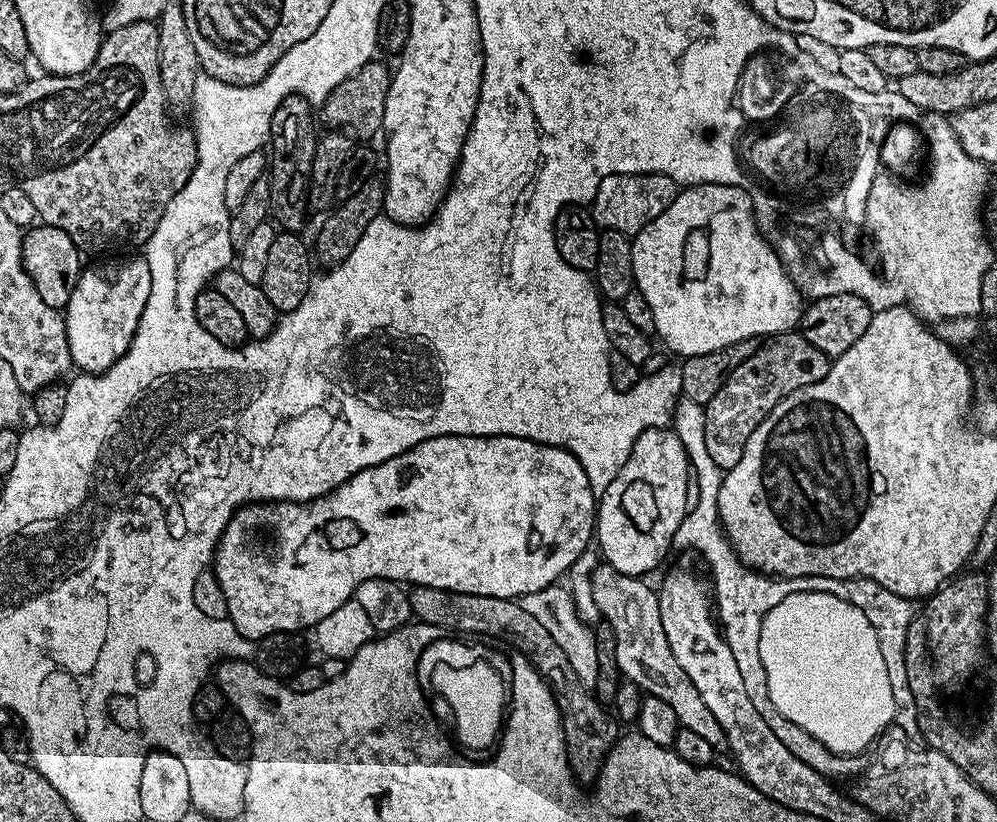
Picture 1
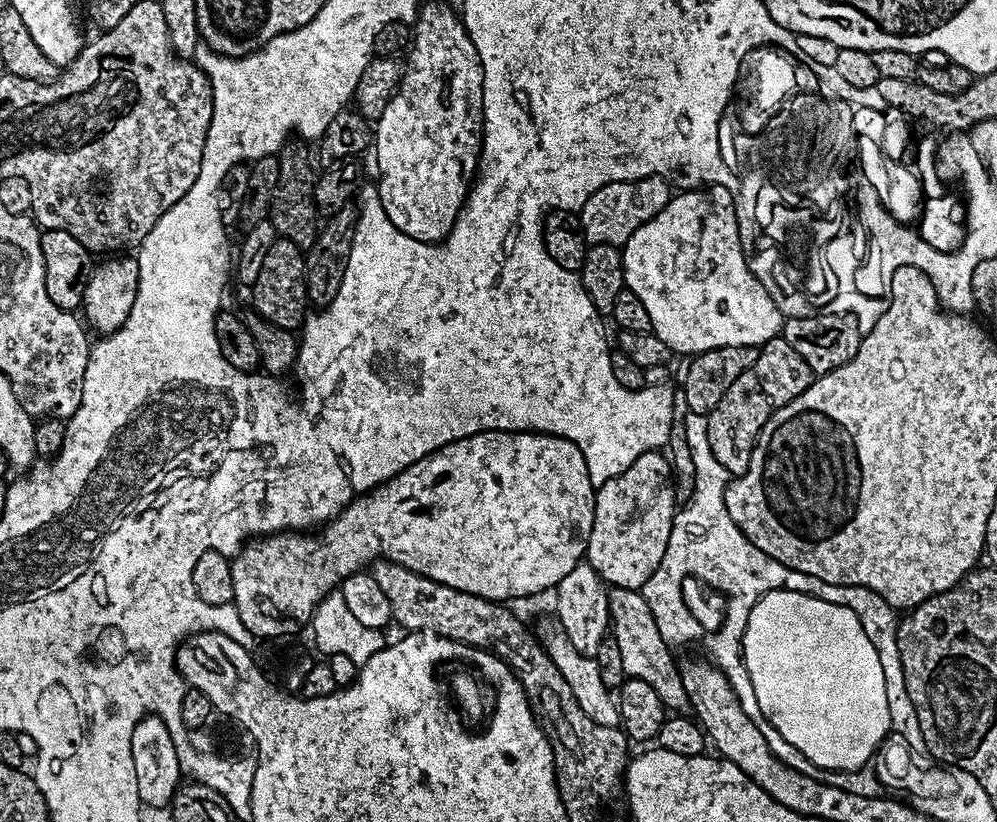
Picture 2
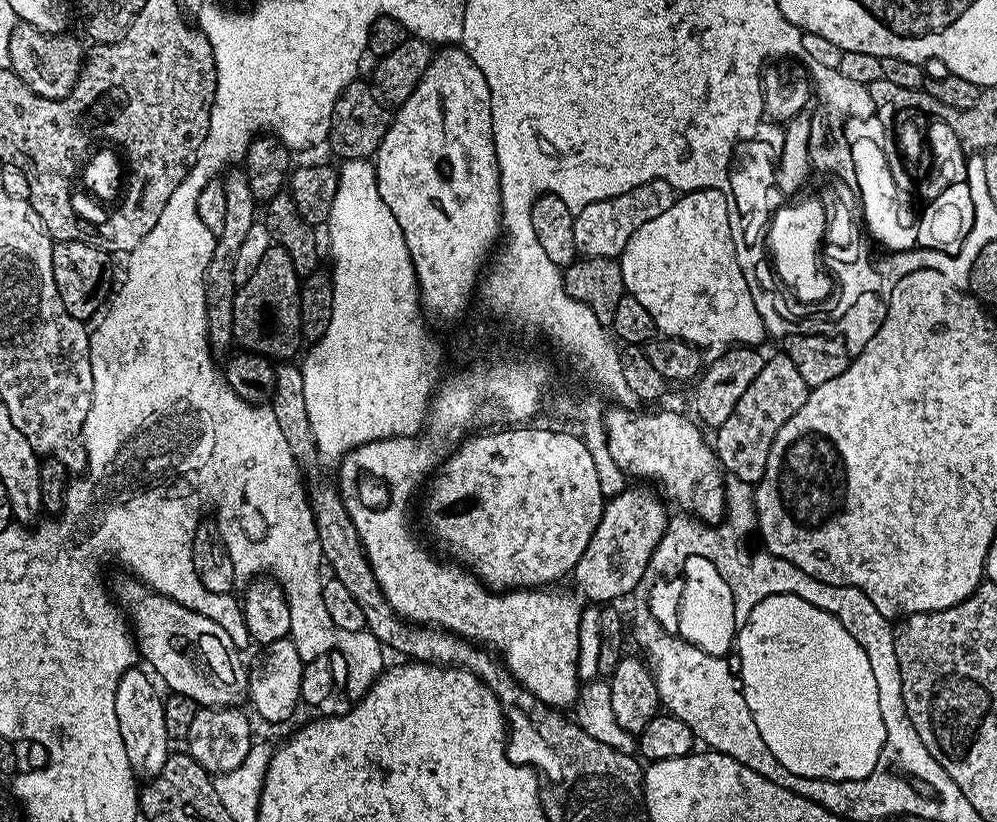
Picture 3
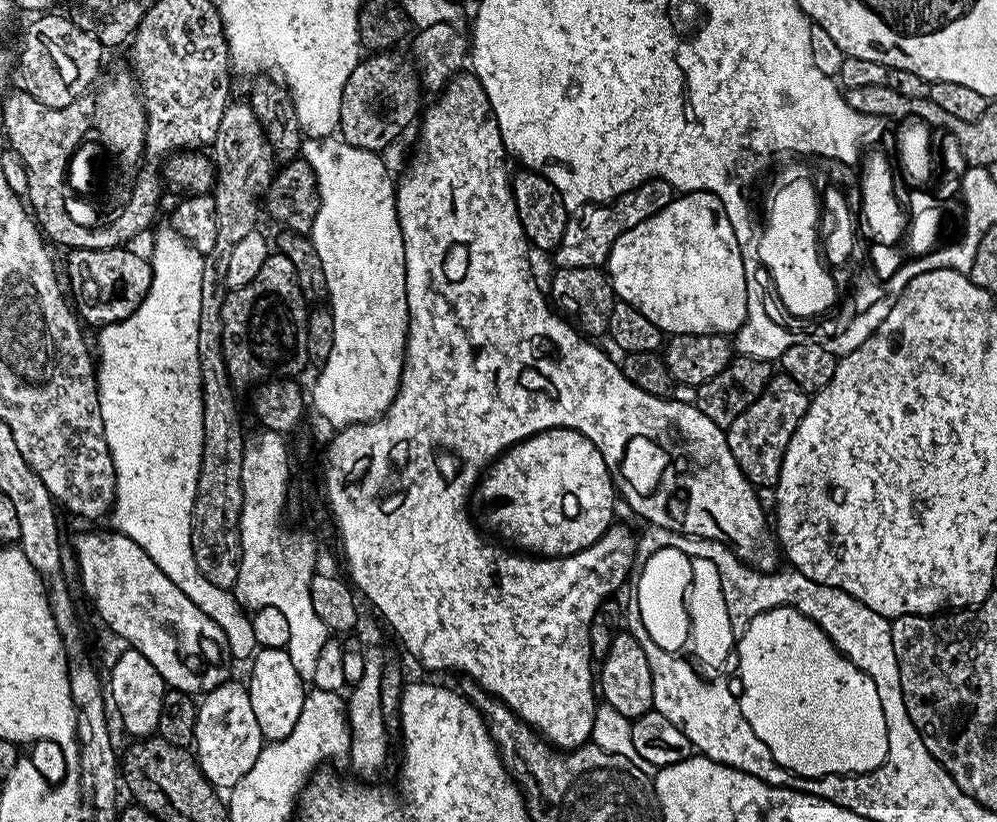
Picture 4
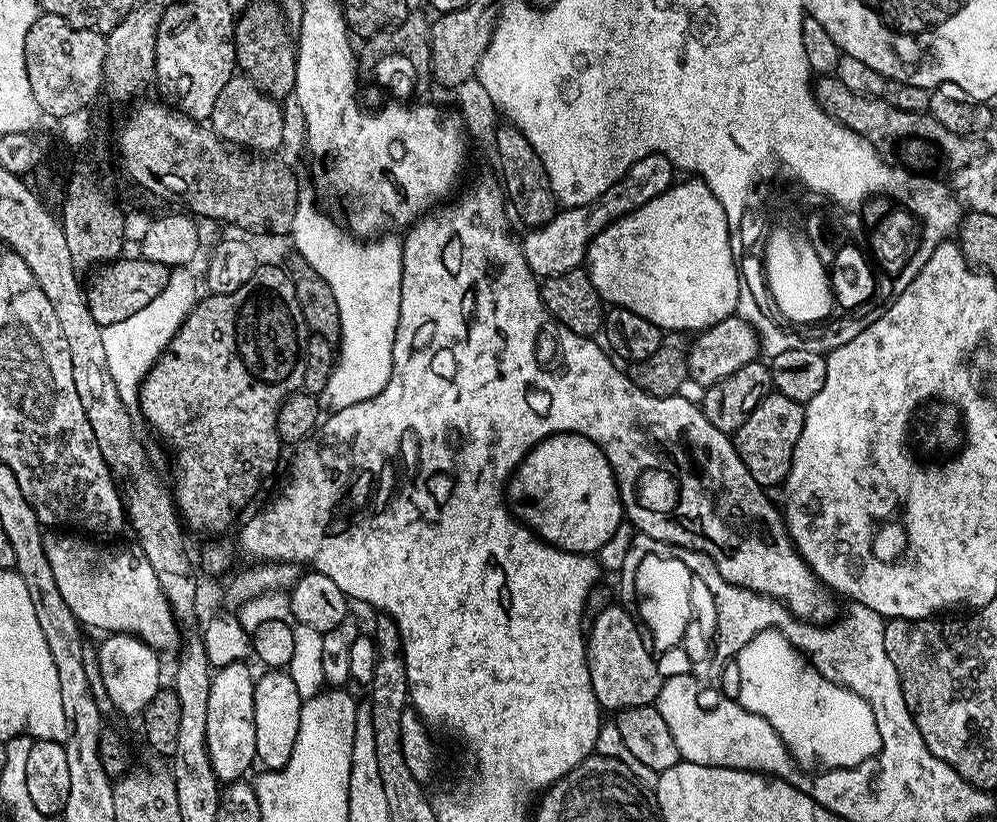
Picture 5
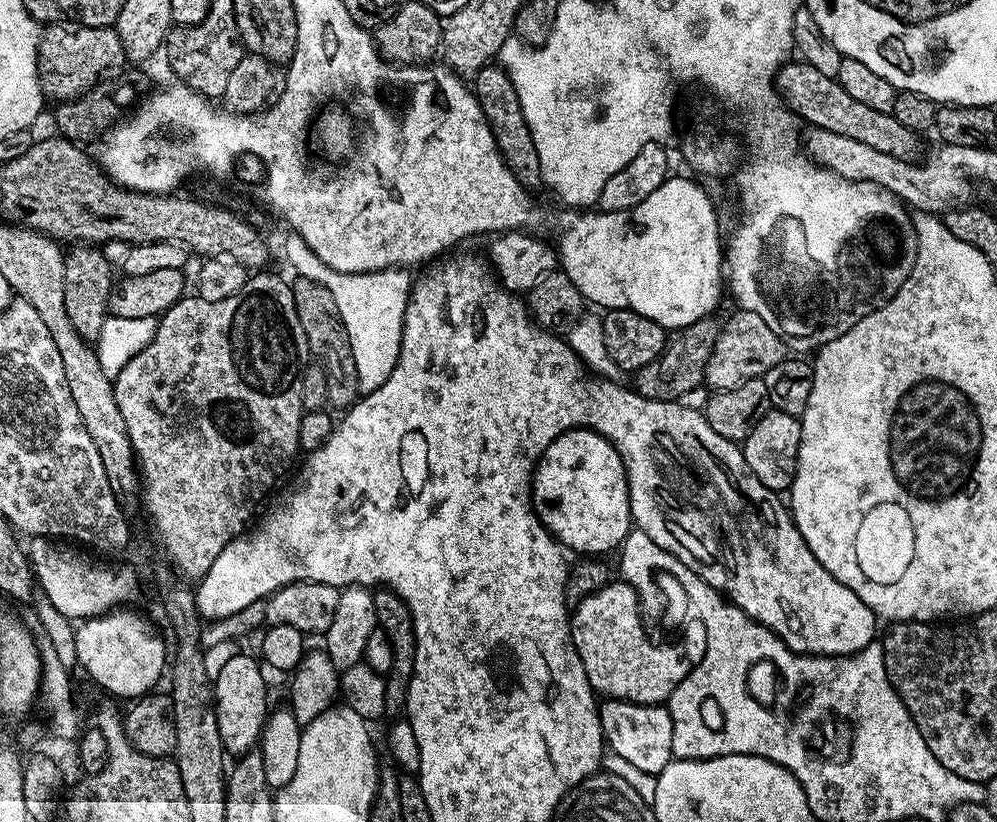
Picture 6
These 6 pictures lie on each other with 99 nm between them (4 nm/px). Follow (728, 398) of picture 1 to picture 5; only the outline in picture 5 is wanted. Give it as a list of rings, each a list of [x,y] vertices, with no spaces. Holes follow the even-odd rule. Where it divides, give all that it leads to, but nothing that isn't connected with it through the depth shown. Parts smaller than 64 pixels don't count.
[[[771,391],[762,402],[758,402],[756,409],[750,414],[746,422],[734,433],[736,453],[742,458],[746,470],[765,490],[783,485],[788,479],[788,471],[794,458],[794,446],[802,434],[804,425],[805,405],[794,402],[794,398],[786,398],[786,394]]]

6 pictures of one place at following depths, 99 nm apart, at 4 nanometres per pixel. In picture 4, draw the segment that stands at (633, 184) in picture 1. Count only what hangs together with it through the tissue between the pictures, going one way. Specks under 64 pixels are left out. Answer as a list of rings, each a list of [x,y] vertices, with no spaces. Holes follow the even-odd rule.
[[[641,186],[624,192],[618,198],[607,202],[596,202],[591,206],[577,207],[569,215],[566,222],[566,234],[562,234],[562,242],[555,250],[555,267],[600,268],[607,265],[608,255],[614,242],[618,242],[618,238],[622,238],[626,230],[638,226],[638,222],[646,222],[646,218],[650,215],[648,190],[647,187]]]

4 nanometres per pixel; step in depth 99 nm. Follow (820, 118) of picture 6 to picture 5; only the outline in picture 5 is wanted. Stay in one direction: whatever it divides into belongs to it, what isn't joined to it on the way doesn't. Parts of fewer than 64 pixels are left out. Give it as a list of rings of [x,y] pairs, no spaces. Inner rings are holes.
[[[824,74],[819,77],[820,80],[815,81],[814,95],[816,103],[822,110],[826,110],[826,114],[833,116],[839,124],[846,126],[850,130],[854,130],[858,134],[862,134],[862,138],[866,138],[870,143],[877,146],[885,146],[884,144],[893,144],[900,146],[903,141],[903,135],[920,135],[922,138],[933,139],[943,148],[945,165],[956,168],[955,170],[963,170],[973,163],[981,155],[979,139],[971,136],[963,136],[962,134],[954,134],[950,130],[946,130],[946,126],[942,126],[942,122],[938,122],[933,116],[927,112],[907,112],[906,110],[898,110],[898,106],[894,106],[886,98],[878,96],[863,96],[862,94],[854,94],[854,90],[849,90],[847,86],[842,86],[842,82],[834,74]]]

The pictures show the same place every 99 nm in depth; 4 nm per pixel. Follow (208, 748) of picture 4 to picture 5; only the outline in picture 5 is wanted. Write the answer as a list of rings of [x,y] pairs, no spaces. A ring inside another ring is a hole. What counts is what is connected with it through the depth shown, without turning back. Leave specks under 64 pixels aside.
[[[245,661],[226,665],[213,673],[207,710],[207,748],[211,766],[221,783],[243,779],[250,766],[255,765],[257,739],[254,726],[254,690],[256,676]]]

